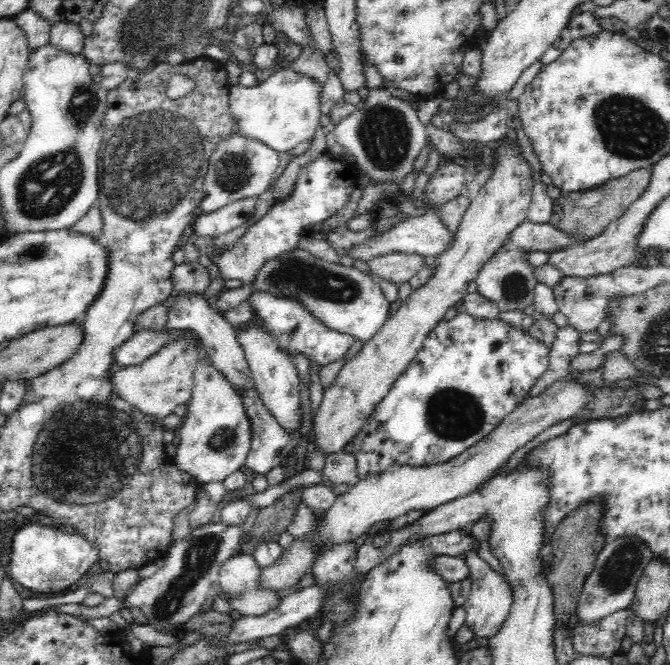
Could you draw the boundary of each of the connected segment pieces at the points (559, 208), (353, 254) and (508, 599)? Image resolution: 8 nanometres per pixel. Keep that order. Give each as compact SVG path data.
M647 168L638 169L629 172L622 178L612 179L605 182L602 187L602 198L594 200L594 189L576 191L571 193L561 193L559 198L552 202L552 214L549 222L554 225L554 228L572 235L572 237L582 237L584 240L602 234L606 227L617 218L623 215L623 212L635 201L639 196L642 196L644 190L650 182L650 174L652 171Z
M427 209L425 214L415 217L408 216L402 222L392 226L391 229L377 234L374 238L370 238L366 244L360 244L356 248L350 248L350 250L346 250L343 254L348 255L352 260L360 258L360 260L365 261L393 252L412 253L423 257L434 256L437 258L452 242L452 239L453 233L437 217L436 209Z
M476 541L476 546L470 552L466 552L465 561L470 571L472 589L463 604L466 611L464 624L472 629L474 638L492 638L508 616L513 601L513 592L503 576L480 558L477 552L478 547L479 543Z

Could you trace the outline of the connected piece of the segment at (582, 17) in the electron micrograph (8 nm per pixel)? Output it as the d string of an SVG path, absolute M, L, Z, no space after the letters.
M585 11L570 18L568 25L561 30L557 41L541 56L542 66L554 62L577 38L592 36L602 31L600 19L594 13Z

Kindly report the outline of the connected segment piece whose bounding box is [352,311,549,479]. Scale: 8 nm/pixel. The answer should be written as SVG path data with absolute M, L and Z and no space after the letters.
M460 311L452 320L440 321L426 336L413 362L375 406L362 430L354 436L352 454L357 460L358 478L381 473L392 465L428 466L457 457L481 442L503 418L516 410L548 366L549 349L534 336L515 329L499 317L483 320Z

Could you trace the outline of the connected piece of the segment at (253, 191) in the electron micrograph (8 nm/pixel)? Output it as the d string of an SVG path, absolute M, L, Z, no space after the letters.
M235 130L223 138L211 154L203 182L204 196L198 206L198 212L208 214L242 198L257 198L272 182L278 164L278 152L252 137L240 135L238 130Z

